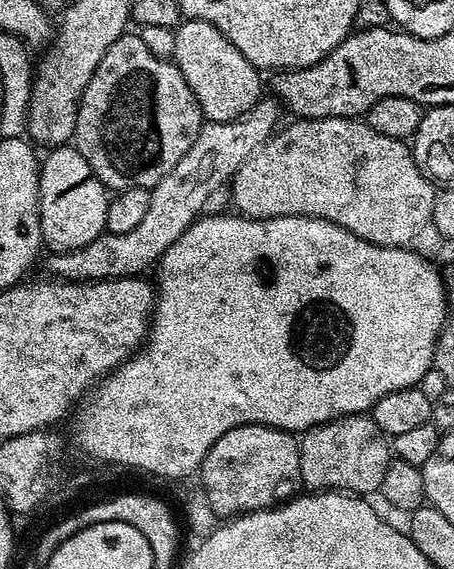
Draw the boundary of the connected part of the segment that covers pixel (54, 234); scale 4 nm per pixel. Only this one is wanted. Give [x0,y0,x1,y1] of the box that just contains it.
[38,147,110,251]

